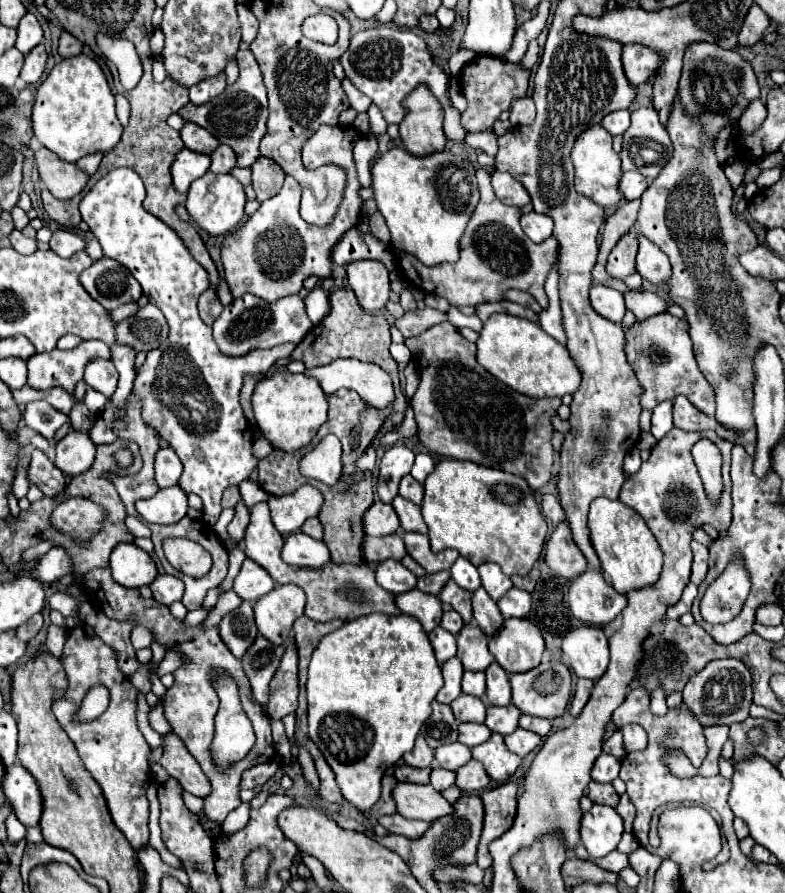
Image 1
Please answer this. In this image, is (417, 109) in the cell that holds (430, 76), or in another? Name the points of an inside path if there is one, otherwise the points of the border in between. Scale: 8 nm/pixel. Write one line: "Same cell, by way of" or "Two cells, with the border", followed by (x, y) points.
Two cells, with the border (399, 125), (407, 115), (407, 109), (403, 106), (403, 102), (419, 86), (426, 86), (433, 95), (433, 98), (440, 102), (443, 109), (443, 121)

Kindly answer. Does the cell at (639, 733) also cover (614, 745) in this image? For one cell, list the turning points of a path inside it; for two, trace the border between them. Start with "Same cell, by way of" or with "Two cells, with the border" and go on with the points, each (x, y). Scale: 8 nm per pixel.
Two cells, with the border (620, 727), (621, 734), (623, 737), (623, 748), (627, 751), (627, 753)

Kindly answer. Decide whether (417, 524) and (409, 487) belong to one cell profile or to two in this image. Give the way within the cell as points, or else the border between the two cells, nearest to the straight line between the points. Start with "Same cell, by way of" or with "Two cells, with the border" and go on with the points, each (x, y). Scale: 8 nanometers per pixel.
Two cells, with the border (399, 494), (402, 497), (404, 497), (404, 499), (407, 499), (408, 501), (411, 501), (412, 503), (421, 506)

